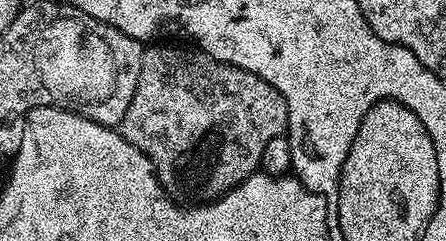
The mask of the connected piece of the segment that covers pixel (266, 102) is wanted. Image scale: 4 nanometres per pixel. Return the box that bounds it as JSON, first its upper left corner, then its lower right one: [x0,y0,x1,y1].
[121,46,287,205]

